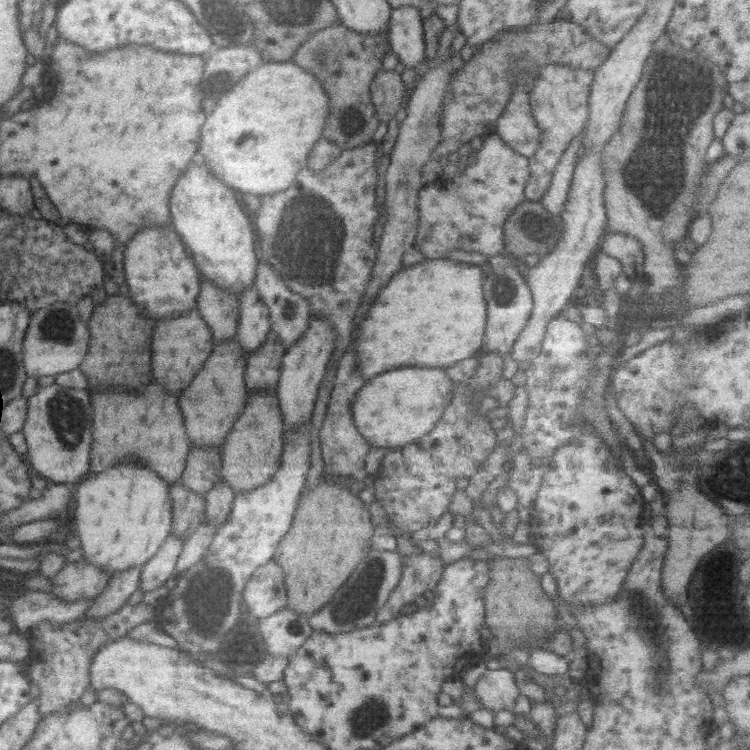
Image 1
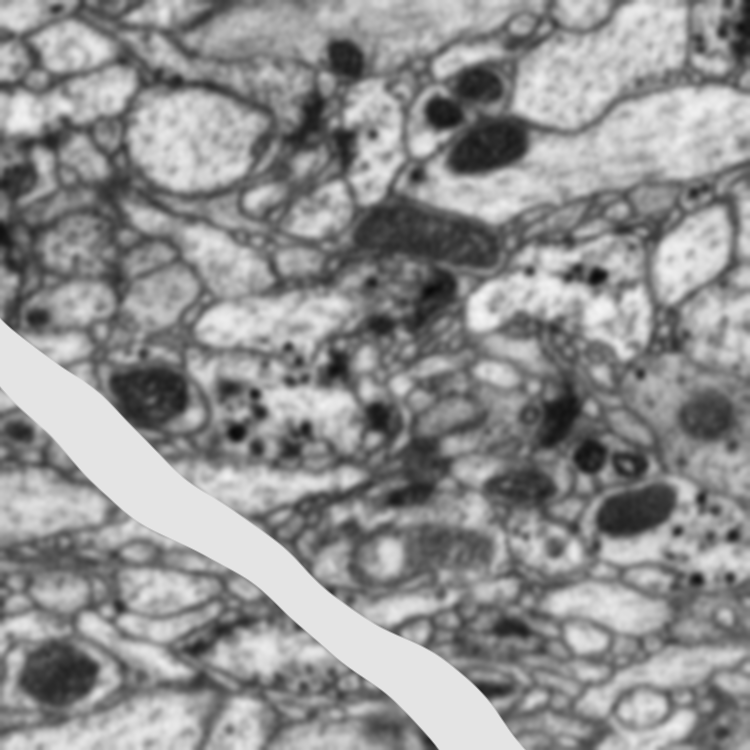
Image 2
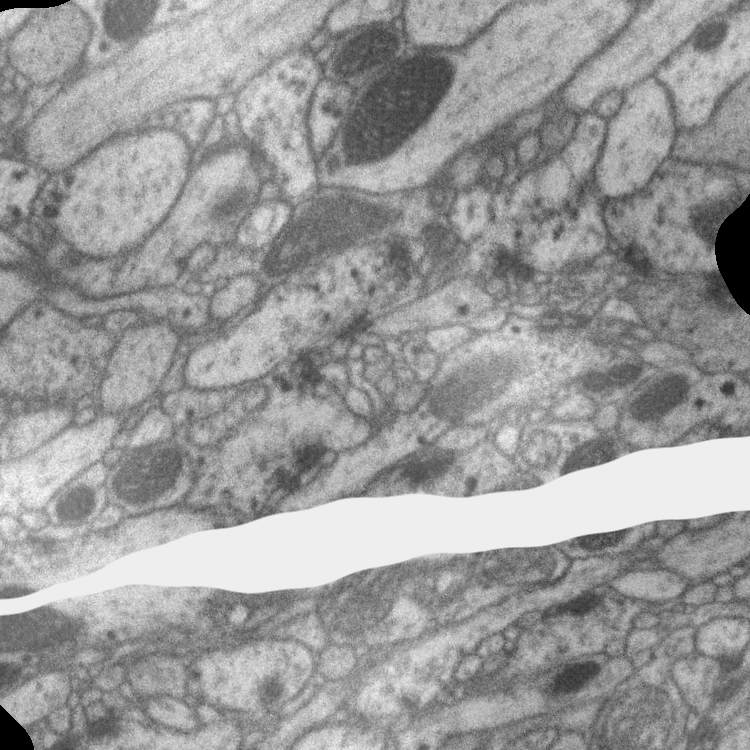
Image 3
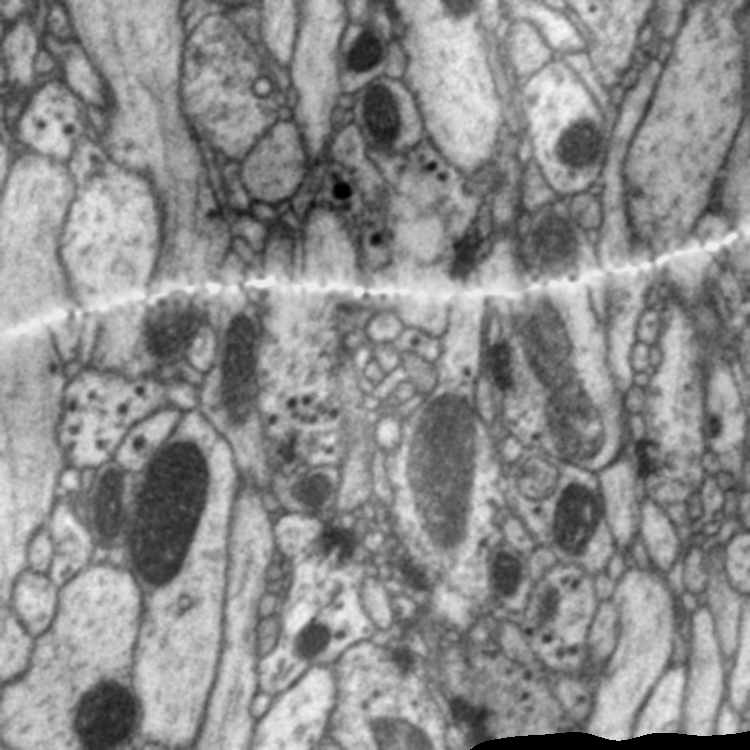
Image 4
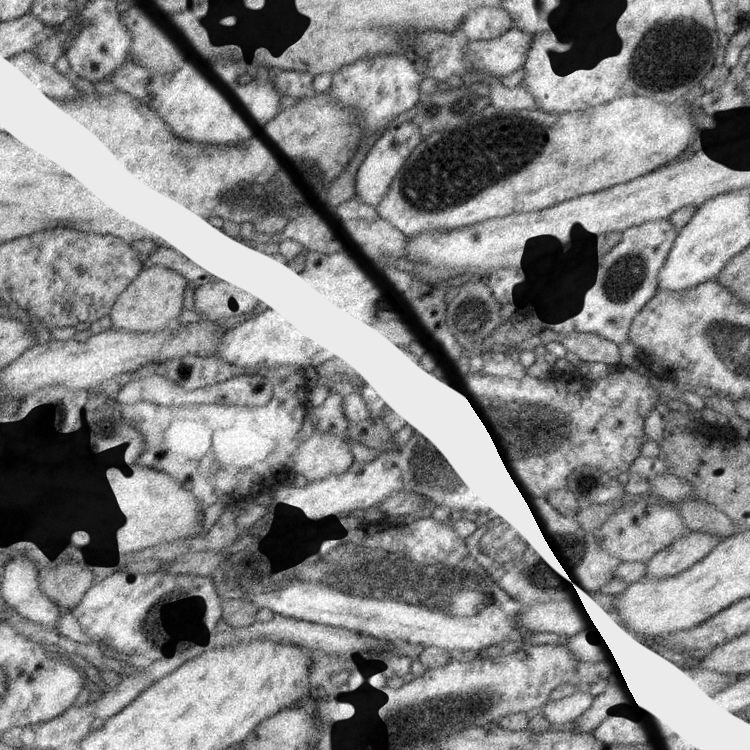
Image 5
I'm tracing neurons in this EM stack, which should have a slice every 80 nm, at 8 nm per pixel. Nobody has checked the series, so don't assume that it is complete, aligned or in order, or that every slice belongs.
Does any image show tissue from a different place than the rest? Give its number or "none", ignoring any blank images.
1

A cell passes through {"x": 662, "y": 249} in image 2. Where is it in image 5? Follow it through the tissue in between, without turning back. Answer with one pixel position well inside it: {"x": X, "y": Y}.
{"x": 721, "y": 228}

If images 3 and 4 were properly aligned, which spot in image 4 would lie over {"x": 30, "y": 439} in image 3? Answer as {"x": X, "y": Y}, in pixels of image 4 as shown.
{"x": 284, "y": 38}

